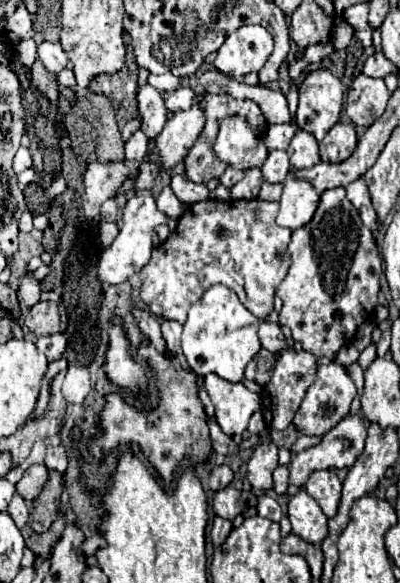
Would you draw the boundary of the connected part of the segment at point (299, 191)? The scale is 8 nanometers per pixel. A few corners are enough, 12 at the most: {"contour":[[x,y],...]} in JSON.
{"contour":[[294,171],[284,181],[276,223],[292,231],[310,223],[318,193]]}

